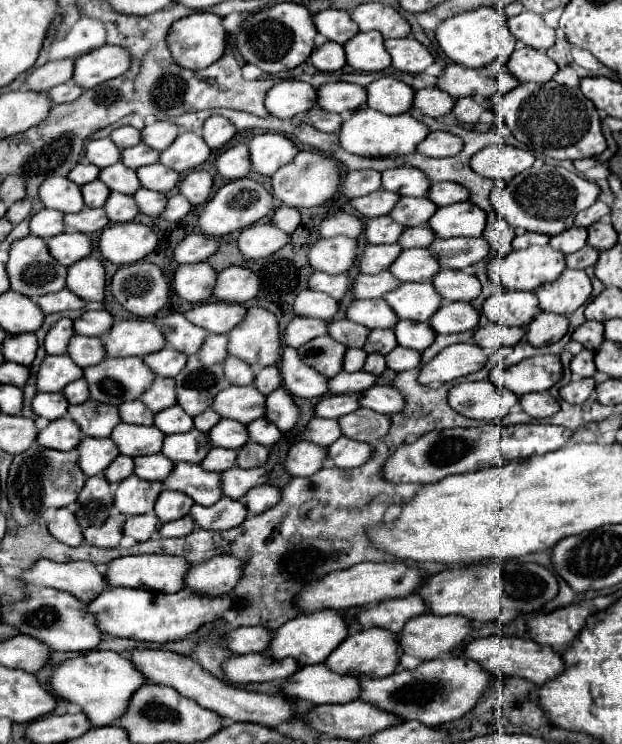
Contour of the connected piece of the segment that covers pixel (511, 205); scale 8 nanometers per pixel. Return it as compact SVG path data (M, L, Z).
M537 161L531 169L513 177L509 183L501 187L497 185L491 193L491 203L497 209L497 213L515 229L523 227L525 231L557 235L573 227L575 215L591 207L597 201L599 193L599 185L589 183L587 179L567 171L565 167L555 167Z

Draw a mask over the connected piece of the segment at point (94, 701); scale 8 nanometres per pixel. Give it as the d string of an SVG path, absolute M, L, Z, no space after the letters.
M89 651L83 657L61 663L53 671L49 683L59 697L81 705L95 727L105 727L113 725L117 717L125 713L125 705L129 703L129 697L133 697L133 689L141 689L141 685L147 681L127 657L113 651Z

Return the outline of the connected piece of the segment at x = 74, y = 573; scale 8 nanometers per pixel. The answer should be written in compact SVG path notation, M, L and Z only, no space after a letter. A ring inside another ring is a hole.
M41 559L31 569L23 571L21 577L29 587L53 587L67 591L85 603L93 601L99 593L109 589L105 575L91 561L53 563Z

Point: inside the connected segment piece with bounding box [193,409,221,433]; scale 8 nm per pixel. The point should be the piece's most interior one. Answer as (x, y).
(205, 421)

